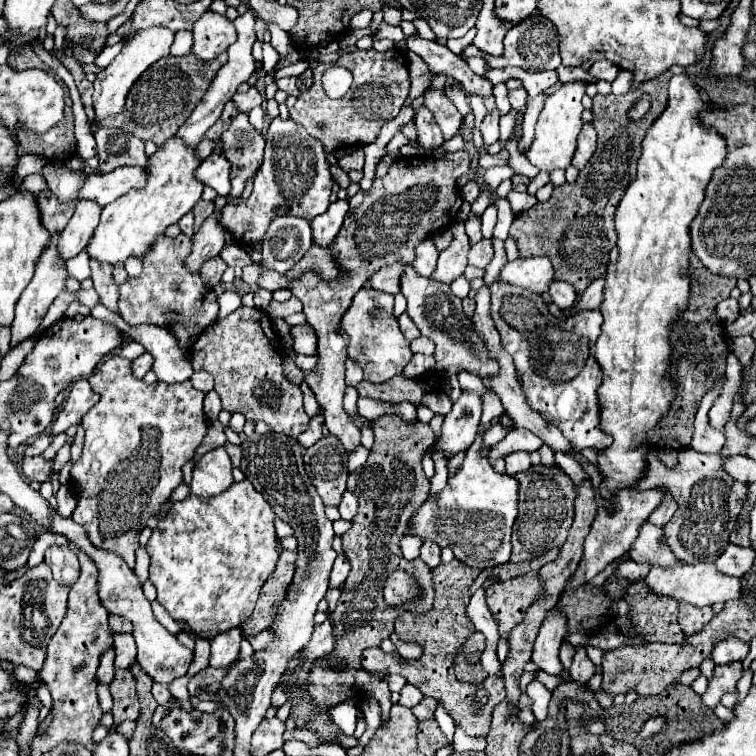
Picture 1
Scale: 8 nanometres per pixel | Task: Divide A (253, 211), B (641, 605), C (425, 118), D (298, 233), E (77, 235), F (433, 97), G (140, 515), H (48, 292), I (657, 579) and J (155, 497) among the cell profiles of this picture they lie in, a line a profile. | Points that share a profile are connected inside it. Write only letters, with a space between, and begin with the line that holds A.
A
B
C
D
E
F
G J
H
I

